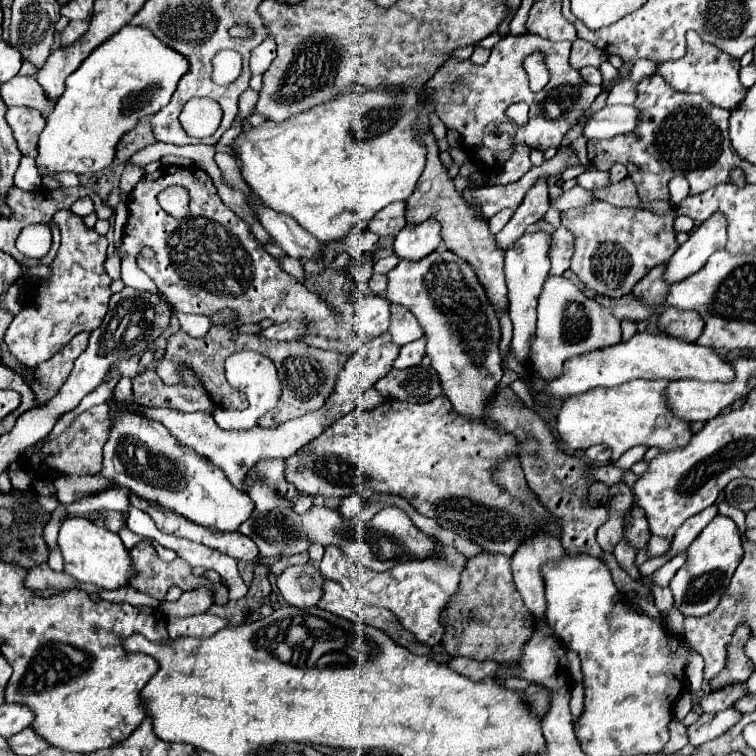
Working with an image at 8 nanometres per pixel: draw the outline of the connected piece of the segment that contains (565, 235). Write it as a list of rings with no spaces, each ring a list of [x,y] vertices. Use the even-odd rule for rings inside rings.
[[[561,225],[555,229],[553,233],[553,247],[551,247],[551,275],[563,275],[569,265],[571,265],[571,257],[573,257],[573,235]]]

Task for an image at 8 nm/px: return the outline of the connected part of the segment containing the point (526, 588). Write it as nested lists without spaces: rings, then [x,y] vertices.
[[[537,533],[531,541],[523,543],[517,549],[517,555],[513,555],[513,563],[511,563],[513,581],[523,597],[525,607],[537,619],[541,619],[547,611],[541,567],[549,561],[559,561],[563,557],[565,557],[565,549],[561,541],[545,533]]]

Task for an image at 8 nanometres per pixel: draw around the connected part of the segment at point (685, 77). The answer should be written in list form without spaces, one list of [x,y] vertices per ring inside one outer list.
[[[695,31],[687,33],[687,47],[689,55],[685,55],[679,61],[665,61],[657,67],[657,75],[661,75],[667,85],[671,85],[675,91],[681,93],[699,93],[703,95],[709,103],[723,107],[723,109],[733,109],[741,99],[745,97],[745,87],[739,83],[739,61],[729,59],[725,53],[717,51],[715,47],[709,47],[709,43],[703,43],[701,37]]]

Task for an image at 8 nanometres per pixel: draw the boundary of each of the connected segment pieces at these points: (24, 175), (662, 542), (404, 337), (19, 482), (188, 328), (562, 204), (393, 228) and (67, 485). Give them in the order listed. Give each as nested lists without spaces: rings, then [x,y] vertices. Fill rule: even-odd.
[[[23,157],[15,171],[15,187],[35,191],[41,187],[41,177],[37,171],[37,163],[31,157]]]
[[[651,535],[649,539],[649,557],[657,557],[661,553],[665,553],[669,549],[669,539],[665,537],[659,537],[659,535]]]
[[[391,305],[391,307],[393,307],[393,319],[391,319],[391,325],[389,325],[389,333],[393,337],[393,343],[401,347],[409,341],[421,339],[423,337],[423,327],[413,317],[413,313],[407,311],[401,305]]]
[[[10,470],[9,477],[12,485],[16,485],[19,490],[27,490],[31,488],[33,480],[27,474],[25,470]]]
[[[175,307],[171,310],[173,311],[173,315],[177,315],[177,319],[181,321],[181,329],[185,333],[189,333],[191,337],[205,337],[209,333],[209,329],[213,327],[211,319],[205,319],[201,315],[185,315],[185,313],[177,311]]]
[[[575,185],[573,189],[565,191],[559,199],[555,199],[555,201],[551,201],[551,203],[553,203],[559,211],[567,211],[567,209],[573,209],[573,207],[587,207],[587,205],[591,205],[591,203],[595,203],[595,201],[599,201],[599,199],[595,197],[595,193],[591,193],[591,191],[587,191],[587,189],[579,187],[579,185]]]
[[[397,201],[387,205],[383,211],[379,211],[371,221],[369,221],[369,231],[377,235],[391,235],[401,231],[407,225],[405,221],[405,203]],[[383,213],[383,215],[381,215]]]
[[[61,475],[59,479],[55,479],[55,489],[57,489],[57,497],[61,503],[69,505],[73,503],[77,497],[91,493],[91,491],[99,491],[105,489],[109,485],[109,479],[101,479],[101,477],[93,477],[93,475]]]

